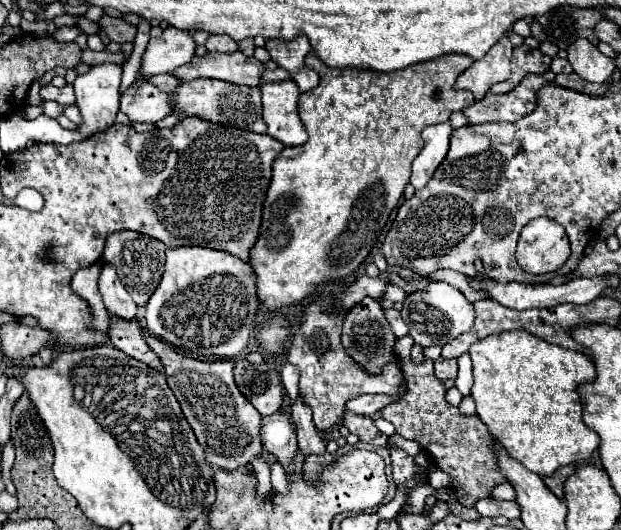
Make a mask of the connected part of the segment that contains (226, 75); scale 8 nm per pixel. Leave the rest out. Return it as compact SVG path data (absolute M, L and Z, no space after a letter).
M236 51L236 53L206 53L204 57L194 55L190 63L178 67L172 73L184 83L194 81L198 77L206 77L256 87L260 83L262 71L264 65L258 59L254 57L248 59L242 51Z

